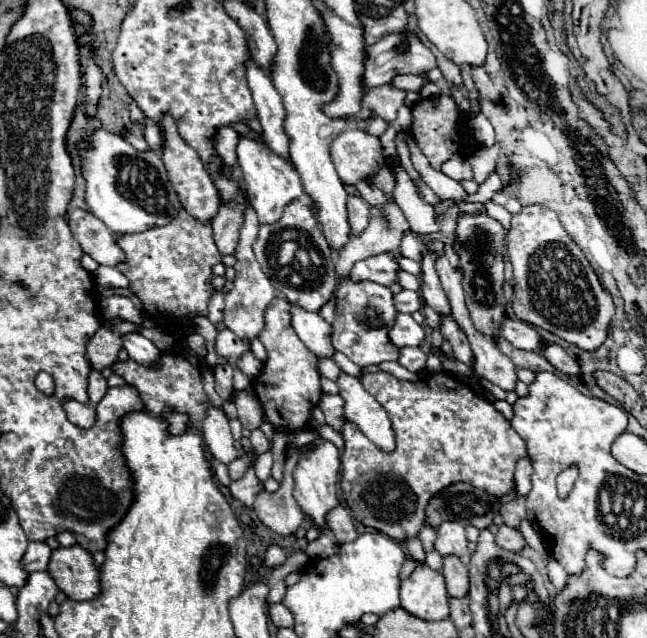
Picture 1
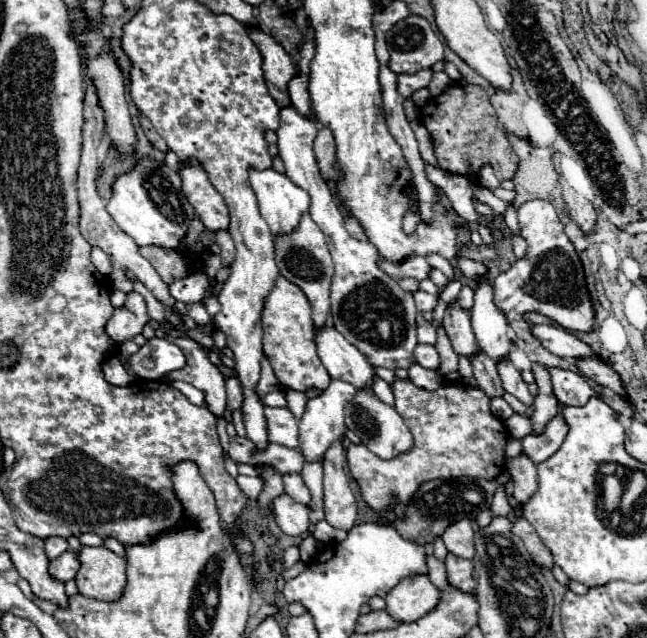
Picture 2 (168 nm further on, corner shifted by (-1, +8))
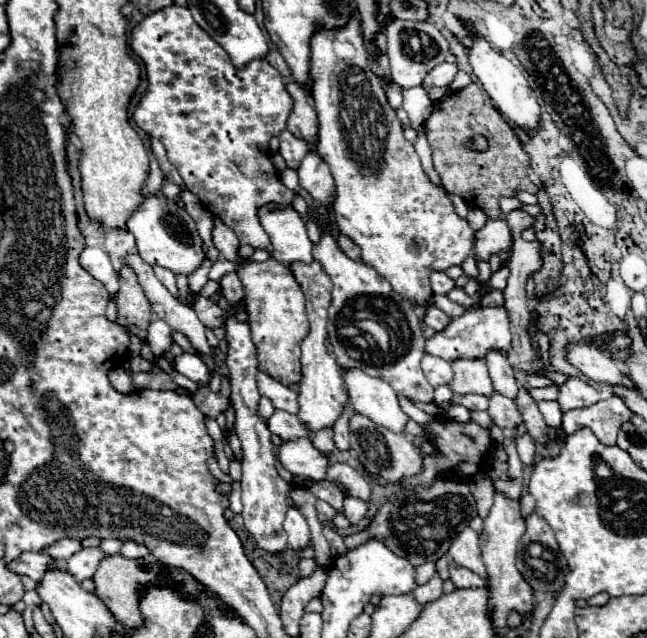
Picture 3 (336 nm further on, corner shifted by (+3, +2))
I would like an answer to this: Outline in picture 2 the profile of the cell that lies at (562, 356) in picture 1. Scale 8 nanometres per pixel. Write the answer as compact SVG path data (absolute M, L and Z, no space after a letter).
M590 357L590 359L586 359L586 361L578 361L578 369L580 369L582 375L594 379L598 385L608 387L608 389L612 389L614 393L618 393L618 395L622 395L622 397L626 395L626 389L624 389L624 385L622 385L620 375L618 375L612 367L608 367L602 359Z

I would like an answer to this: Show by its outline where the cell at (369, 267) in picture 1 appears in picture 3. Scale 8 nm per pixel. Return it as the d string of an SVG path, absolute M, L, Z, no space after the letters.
M434 271L434 273L430 273L430 285L432 285L432 291L434 291L434 293L446 295L446 293L454 287L454 281L448 279L446 273L442 273L442 271Z

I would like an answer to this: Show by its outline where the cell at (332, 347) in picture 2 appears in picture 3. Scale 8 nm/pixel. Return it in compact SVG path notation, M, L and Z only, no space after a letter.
M350 367L344 371L344 383L348 387L352 407L370 417L374 423L388 427L396 433L404 433L404 425L408 417L398 407L396 391L384 381Z

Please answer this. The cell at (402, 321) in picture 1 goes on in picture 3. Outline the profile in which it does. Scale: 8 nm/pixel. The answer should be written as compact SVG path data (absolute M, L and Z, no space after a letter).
M504 305L498 307L472 307L464 315L450 319L450 323L438 331L434 337L426 339L426 353L442 357L446 361L452 359L472 359L472 357L484 357L488 349L510 349L510 321L508 311Z

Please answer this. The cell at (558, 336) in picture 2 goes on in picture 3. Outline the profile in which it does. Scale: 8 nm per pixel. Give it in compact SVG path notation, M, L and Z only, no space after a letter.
M574 343L574 347L566 347L566 361L580 369L588 379L594 379L598 383L604 385L622 383L624 377L622 365L586 343Z

